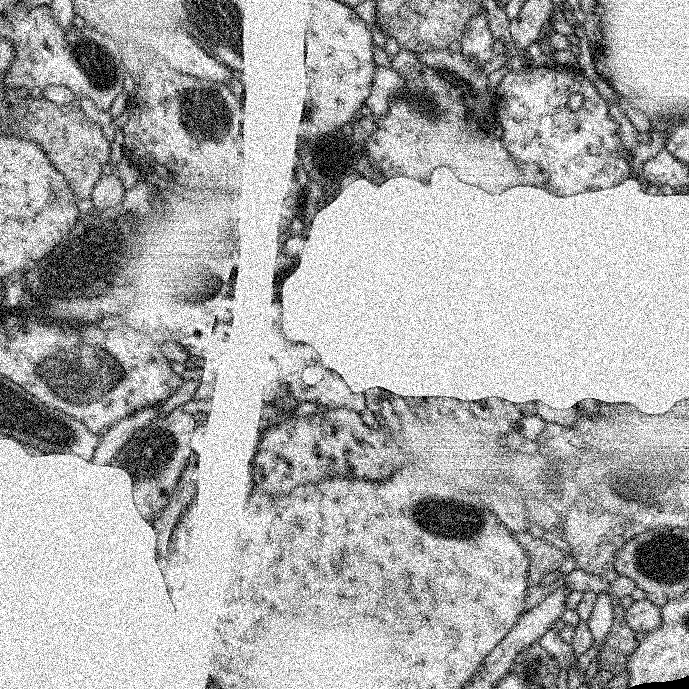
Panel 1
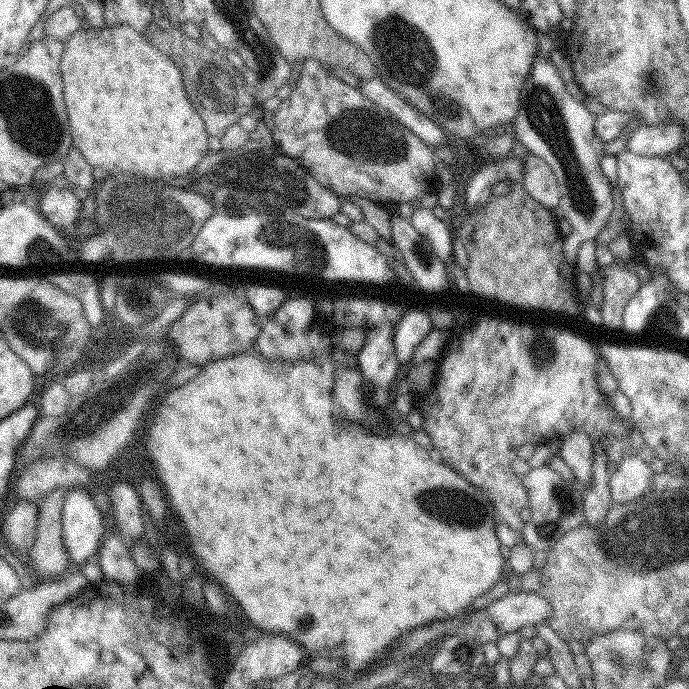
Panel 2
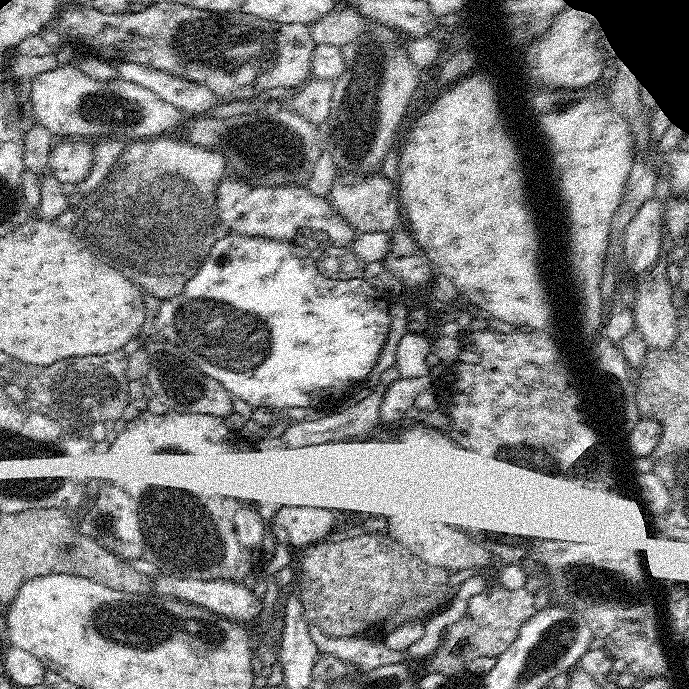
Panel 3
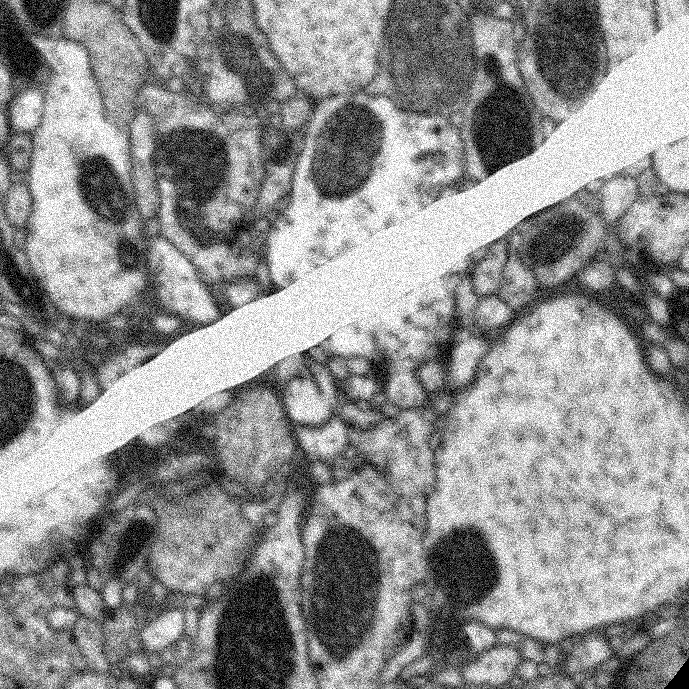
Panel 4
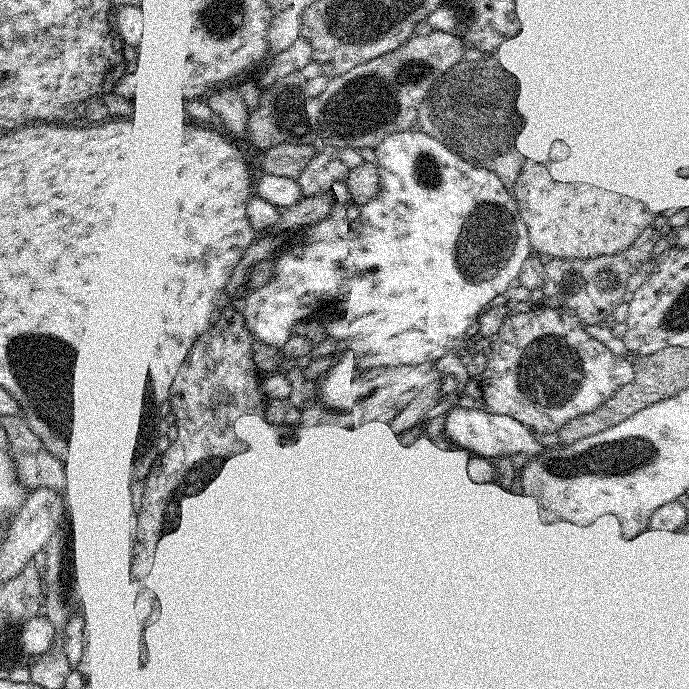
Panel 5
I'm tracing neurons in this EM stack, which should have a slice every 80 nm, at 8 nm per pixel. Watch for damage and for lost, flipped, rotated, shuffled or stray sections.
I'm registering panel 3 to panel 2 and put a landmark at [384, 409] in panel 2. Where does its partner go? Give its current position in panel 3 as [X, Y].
[463, 312]

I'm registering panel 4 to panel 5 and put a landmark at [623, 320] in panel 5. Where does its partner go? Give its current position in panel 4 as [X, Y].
[192, 59]

